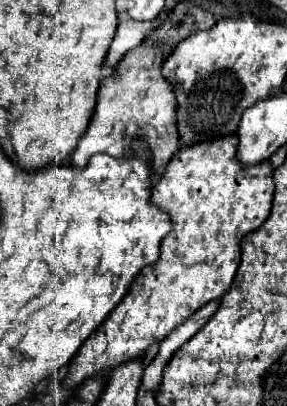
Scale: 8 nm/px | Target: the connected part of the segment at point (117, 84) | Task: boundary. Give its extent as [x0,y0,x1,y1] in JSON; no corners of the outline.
[71,42,179,178]

